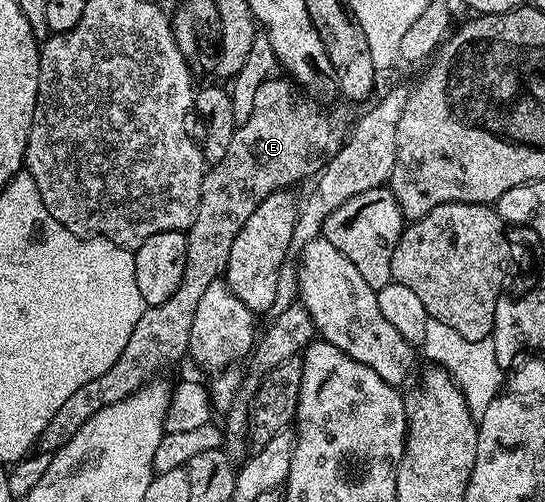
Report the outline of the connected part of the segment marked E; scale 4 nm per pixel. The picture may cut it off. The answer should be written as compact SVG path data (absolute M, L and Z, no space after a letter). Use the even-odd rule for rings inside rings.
M274 78L263 82L255 90L255 102L251 105L251 114L247 122L238 124L231 138L231 147L227 154L219 158L217 164L206 171L201 187L201 201L193 219L193 225L187 229L187 262L183 270L183 282L179 290L154 308L146 307L145 313L135 322L123 354L115 358L115 366L107 374L99 374L87 386L79 386L63 406L47 422L39 441L40 451L55 453L99 410L115 406L144 388L154 379L160 368L173 364L176 360L185 360L191 338L191 321L195 319L195 310L207 291L207 286L215 282L224 273L227 258L231 258L231 245L235 243L235 234L243 230L243 222L255 214L255 209L263 198L282 190L292 189L292 184L300 180L316 177L321 169L341 149L347 139L347 128L341 125L337 116L332 116L325 108L316 104L292 79Z

